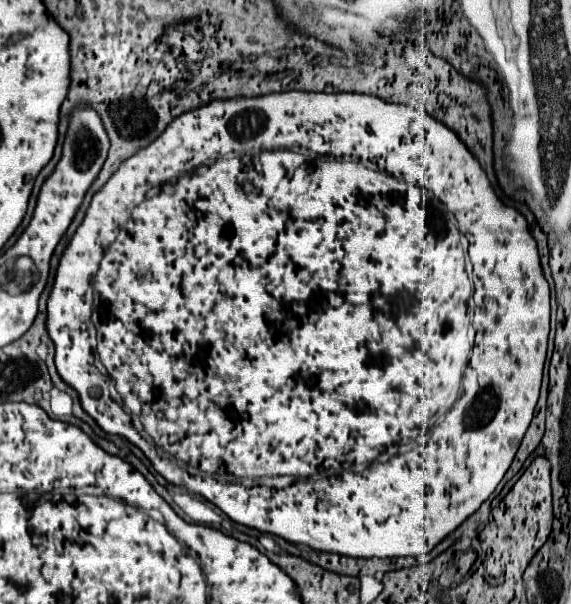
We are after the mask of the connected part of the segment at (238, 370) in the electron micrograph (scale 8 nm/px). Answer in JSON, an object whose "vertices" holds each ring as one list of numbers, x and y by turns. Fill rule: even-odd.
{"vertices":[[289,90,289,92,275,92,265,96,215,100,195,110,183,112,179,120,171,122,165,128,165,132,159,138,155,138,147,148,141,148,131,158,123,160,123,164,107,180,107,184,93,194,81,226,77,228,77,232,73,234,73,238,69,240,67,248,59,258,55,282,47,300,45,326,47,326,49,338,55,344,57,372,67,386,77,390,83,410,99,424,103,432,123,436,125,440,141,448,143,454,151,460,153,468,167,482,175,486,185,486,189,492,203,496,205,500,215,504,223,514,227,514,233,522,239,522,247,528,255,528,259,532,275,534,291,544,309,546,311,550,317,550,317,552,341,554,351,558,423,556,423,554,429,554,443,538,447,538,463,520,467,520,473,512,477,512,479,506,493,494,503,474,509,470,515,458,515,452,533,418,533,410,537,406,539,388,543,380,543,364,547,356,549,318,551,318,551,292,549,292,549,284,544,277,537,251,535,238,531,236,524,216,515,208,505,206,499,200,485,170,481,168,479,160,471,154,471,150,465,146,465,142,423,108,411,108,407,104,391,104,391,102,379,100,377,96,357,94,357,92,327,94,327,92],[363,160,377,162,377,166,383,168,383,172,363,166],[157,186,161,186,161,190,149,196,151,194,149,190],[423,188,431,188,433,194,447,208,451,208,451,212,455,212,459,230,469,240,469,260,473,264,473,286,475,286,475,294,473,294,475,344,471,350,471,360,465,370,463,366,469,358,467,332,471,326,469,308,467,308,467,302,471,298,471,288,465,272,465,254,441,252,441,240,437,240,431,234,426,223,427,211,423,207,425,202],[495,248,497,252,499,248,501,250,505,248,513,254,495,256],[93,272,97,272,93,280,93,292,101,296,101,308,97,314,97,322,95,322,95,314,91,320,97,330,97,356,107,368,109,376,101,374,93,366,95,356,89,342,87,326,81,316,83,292,89,288,89,280],[109,378,115,382,115,388,123,404,131,410,131,414,139,416,143,430,153,440,153,444,161,448,165,454,169,454,171,458,191,464,203,474,189,476,187,472,181,472,173,462,159,456,157,452,147,452,147,442,141,436,137,436,137,430,133,428,129,414,121,406,117,406,109,396],[279,474,293,476,299,482,285,490,271,490,259,484,255,484,253,488,247,488,239,482,233,482,233,478,257,480,263,476,279,476]]}

